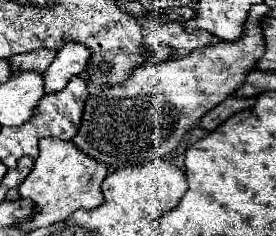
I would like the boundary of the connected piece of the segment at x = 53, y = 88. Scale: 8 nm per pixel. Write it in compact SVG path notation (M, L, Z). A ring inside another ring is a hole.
M66 42L54 62L44 72L44 88L46 92L58 92L62 90L72 76L78 76L86 70L88 58L92 56L92 50L88 50L86 44L80 42Z

